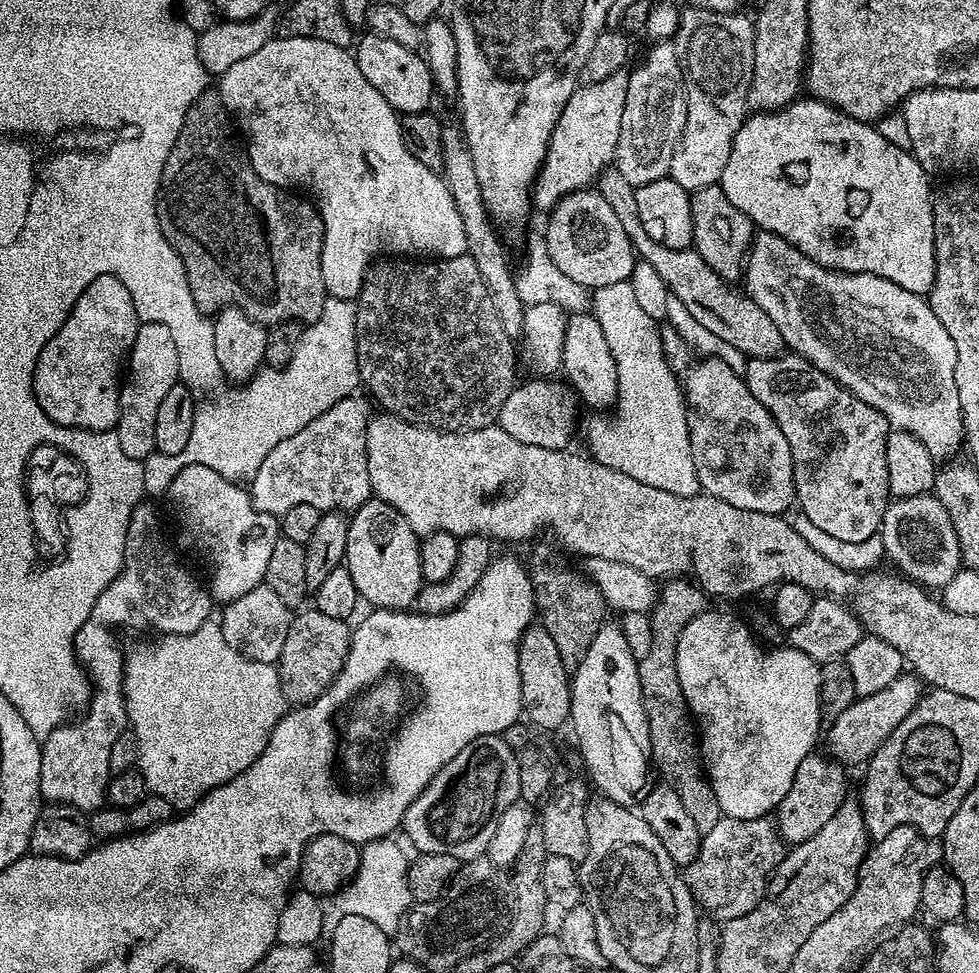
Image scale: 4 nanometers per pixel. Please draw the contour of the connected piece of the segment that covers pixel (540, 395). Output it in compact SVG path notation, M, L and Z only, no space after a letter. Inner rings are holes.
M531 378L528 382L521 381L502 404L497 425L506 434L513 435L518 442L543 449L566 450L574 430L580 407L576 394L563 381L554 382L550 378Z

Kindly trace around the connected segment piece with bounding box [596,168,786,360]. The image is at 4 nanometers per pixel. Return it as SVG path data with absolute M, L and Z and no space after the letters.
M615 168L605 169L597 180L596 190L600 192L606 202L613 207L622 230L635 249L637 257L654 267L666 282L671 299L679 307L683 308L687 317L700 327L705 328L708 336L717 336L724 344L731 348L737 348L746 358L765 360L781 355L786 345L778 326L747 294L747 291L733 286L729 281L723 280L702 258L696 253L695 248L683 248L682 250L670 250L654 242L646 228L642 224L642 218L638 215L638 200L635 185L627 182L620 171Z

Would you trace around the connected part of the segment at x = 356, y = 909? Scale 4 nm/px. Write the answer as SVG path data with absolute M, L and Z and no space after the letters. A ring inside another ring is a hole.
M392 838L382 840L371 840L369 844L360 848L360 865L355 876L341 887L340 891L333 892L327 902L322 903L322 914L328 918L339 918L344 915L358 915L366 918L367 921L374 922L379 930L387 934L395 933L396 927L404 921L404 915L408 912L413 903L408 885L409 857L404 857L404 852L392 841Z

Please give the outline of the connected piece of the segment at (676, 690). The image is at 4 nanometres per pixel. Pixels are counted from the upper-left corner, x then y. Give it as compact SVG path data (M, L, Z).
M680 578L675 581L673 588L663 589L662 598L657 599L652 607L652 633L654 646L650 646L650 654L642 658L636 666L638 682L642 694L642 706L646 710L646 722L650 730L650 750L652 764L660 771L659 779L668 784L678 794L686 814L690 814L694 826L698 826L701 834L709 830L722 818L718 798L714 798L712 784L704 770L698 729L688 710L688 703L682 694L682 682L678 682L678 640L683 628L701 612L705 611L705 593L701 592L695 583Z

